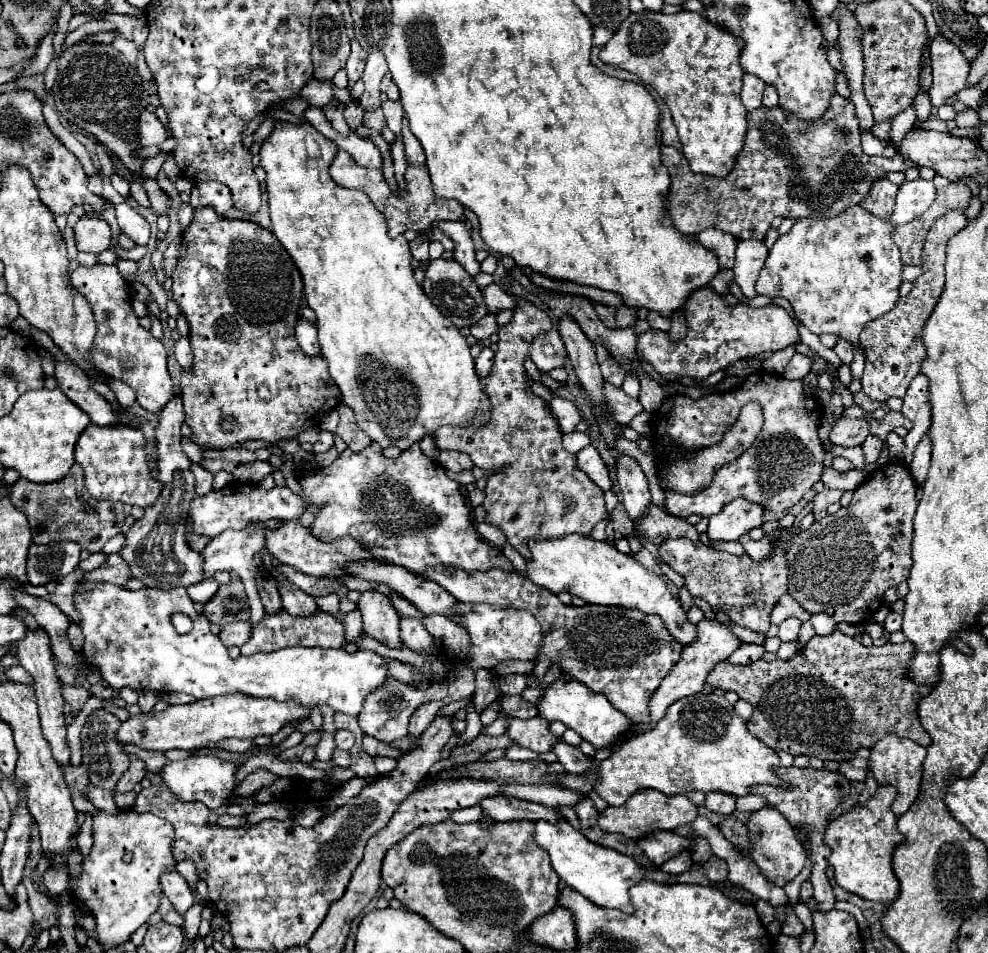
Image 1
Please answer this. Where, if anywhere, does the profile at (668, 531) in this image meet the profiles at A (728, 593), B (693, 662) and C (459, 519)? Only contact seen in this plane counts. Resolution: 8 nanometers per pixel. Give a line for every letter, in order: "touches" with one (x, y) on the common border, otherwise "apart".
A: touches (679, 538)
B: apart
C: apart

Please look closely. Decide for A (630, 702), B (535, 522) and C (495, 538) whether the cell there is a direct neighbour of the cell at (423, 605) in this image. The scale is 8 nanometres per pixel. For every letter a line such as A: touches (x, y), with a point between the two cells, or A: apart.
A: touches (439, 585)
B: apart
C: apart

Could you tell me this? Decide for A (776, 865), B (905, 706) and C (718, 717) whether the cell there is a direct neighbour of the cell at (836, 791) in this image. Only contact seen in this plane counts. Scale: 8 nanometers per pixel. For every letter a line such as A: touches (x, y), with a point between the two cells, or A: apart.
A: touches (782, 814)
B: touches (845, 777)
C: touches (772, 785)

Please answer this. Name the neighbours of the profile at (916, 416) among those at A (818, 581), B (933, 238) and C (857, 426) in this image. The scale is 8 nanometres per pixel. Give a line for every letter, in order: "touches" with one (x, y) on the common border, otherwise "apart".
A: touches (902, 463)
B: touches (909, 384)
C: apart

